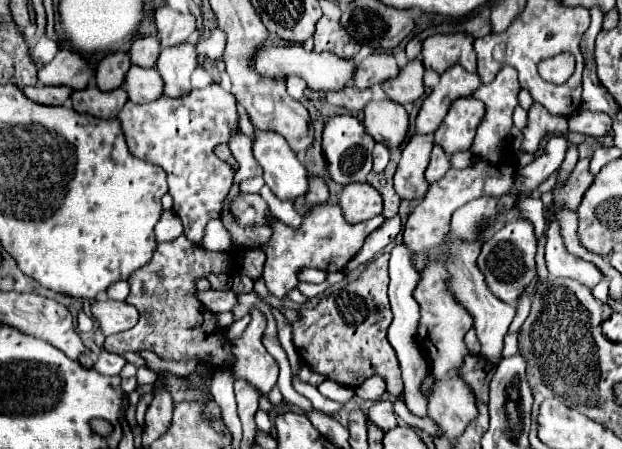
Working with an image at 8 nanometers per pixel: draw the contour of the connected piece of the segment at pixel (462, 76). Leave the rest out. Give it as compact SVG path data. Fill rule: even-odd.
M460 64L448 68L440 76L440 82L434 86L434 90L424 98L424 104L416 118L416 134L434 134L444 120L450 104L456 98L470 96L480 84L482 82L476 72L468 72Z

